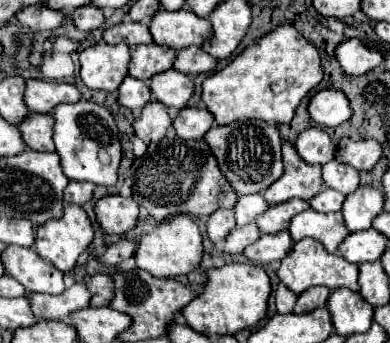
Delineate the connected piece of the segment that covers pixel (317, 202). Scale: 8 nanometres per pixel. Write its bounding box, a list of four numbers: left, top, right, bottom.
[310,189,346,213]

